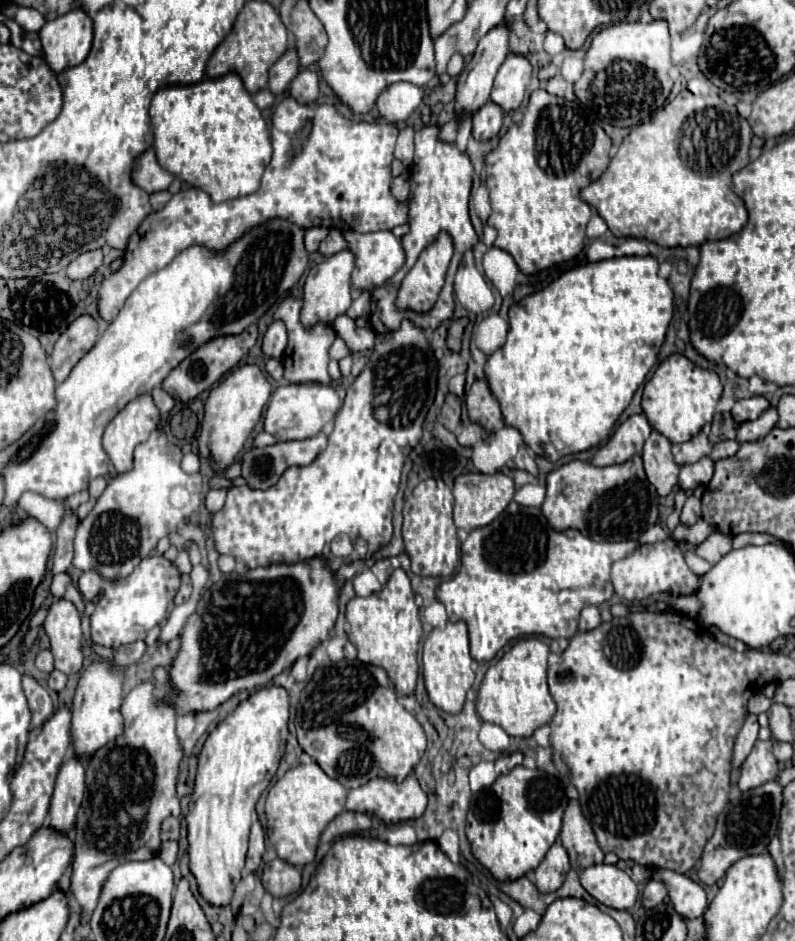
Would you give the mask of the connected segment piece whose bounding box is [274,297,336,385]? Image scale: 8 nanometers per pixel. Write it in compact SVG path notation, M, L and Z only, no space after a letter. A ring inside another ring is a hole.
M288 297L286 301L280 303L274 319L280 319L286 323L288 327L288 347L284 351L282 363L284 363L284 379L288 379L290 383L332 383L330 375L328 375L328 349L332 345L332 341L336 339L336 331L330 325L316 325L312 331L306 331L300 323L300 309L302 309L302 301L296 301L292 297Z

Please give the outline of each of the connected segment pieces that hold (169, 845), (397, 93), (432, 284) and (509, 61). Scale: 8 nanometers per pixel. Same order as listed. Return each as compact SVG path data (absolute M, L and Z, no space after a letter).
M164 841L158 855L166 865L172 865L176 861L176 855L178 855L178 841Z
M404 81L392 83L378 95L376 107L382 113L382 117L390 123L406 121L420 105L422 97L424 97L422 89L412 87L412 83L404 83Z
M444 231L438 233L436 241L420 253L416 265L404 277L398 293L398 307L428 311L436 303L444 285L444 275L452 253L452 237Z
M510 53L502 67L498 69L490 99L498 103L504 111L518 109L524 99L526 83L530 83L530 77L532 77L530 61L520 53Z

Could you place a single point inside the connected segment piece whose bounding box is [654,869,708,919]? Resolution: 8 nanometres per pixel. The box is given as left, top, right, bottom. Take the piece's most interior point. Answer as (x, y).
(688, 898)

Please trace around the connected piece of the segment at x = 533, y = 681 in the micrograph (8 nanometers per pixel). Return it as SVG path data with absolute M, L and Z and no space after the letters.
M520 639L486 671L476 699L476 711L482 721L500 725L510 737L530 737L538 727L550 723L556 705L546 683L548 653L548 647L540 639Z

